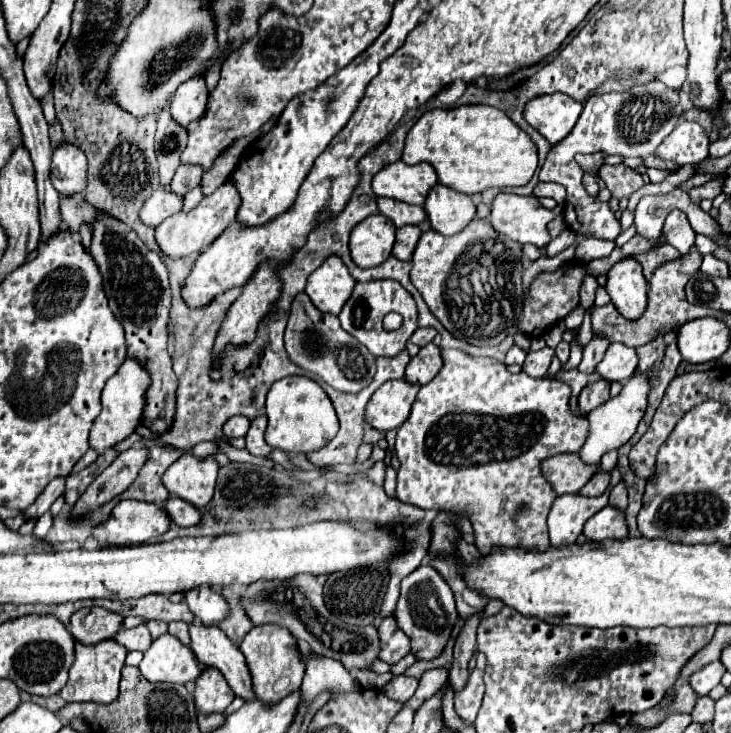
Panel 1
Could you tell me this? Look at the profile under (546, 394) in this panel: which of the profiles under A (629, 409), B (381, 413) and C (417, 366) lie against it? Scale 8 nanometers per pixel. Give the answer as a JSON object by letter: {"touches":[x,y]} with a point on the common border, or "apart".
{"A":{"touches":[588,432]},"B":{"touches":[411,408]},"C":{"touches":[438,370]}}

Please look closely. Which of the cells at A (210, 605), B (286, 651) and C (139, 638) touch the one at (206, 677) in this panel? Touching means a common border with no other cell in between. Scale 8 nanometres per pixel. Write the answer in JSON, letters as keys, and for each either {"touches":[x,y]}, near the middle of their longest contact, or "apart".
{"A":"apart","B":"apart","C":"apart"}

